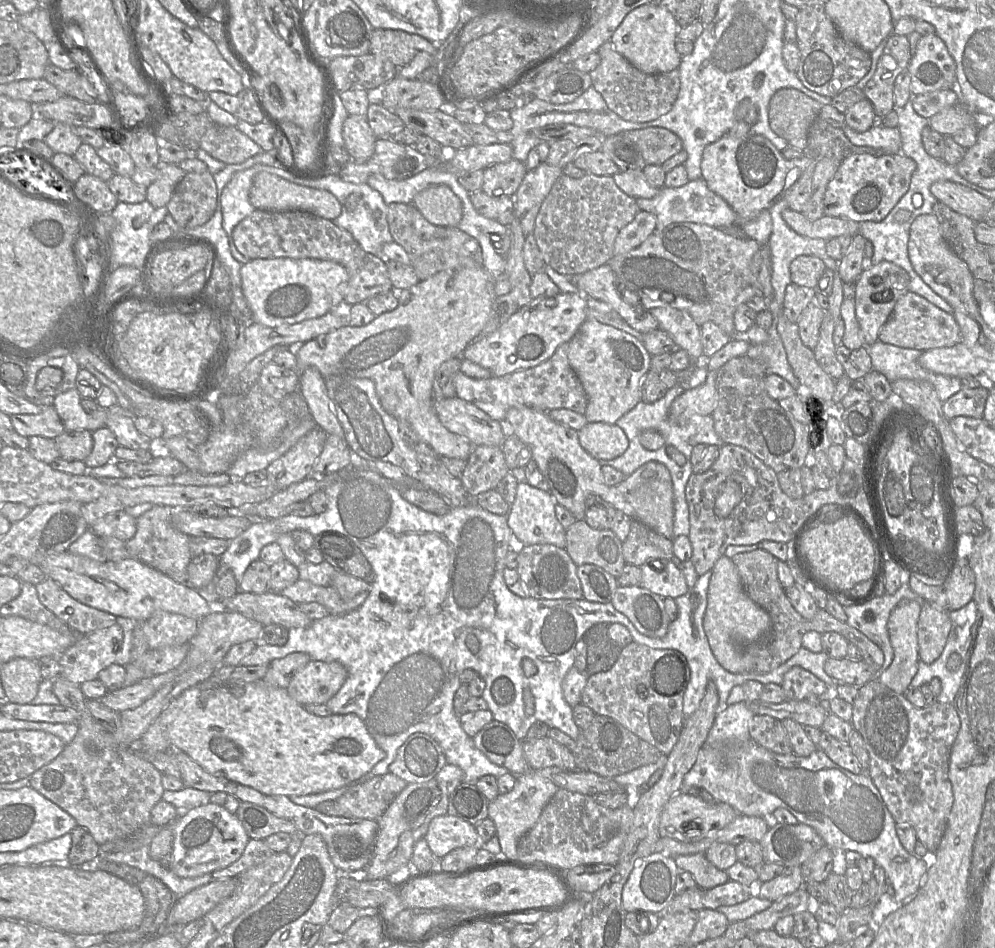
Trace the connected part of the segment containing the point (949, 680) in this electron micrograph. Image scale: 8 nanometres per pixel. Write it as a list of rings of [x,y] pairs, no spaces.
[[[972,599],[964,607],[949,612],[951,629],[942,654],[931,664],[926,664],[919,660],[917,673],[910,683],[911,687],[919,688],[924,684],[929,684],[932,678],[939,678],[941,681],[941,693],[938,695],[938,702],[953,703],[953,700],[962,684],[962,678],[965,674],[966,654],[970,647],[970,633],[971,628],[976,621],[976,615],[977,606],[974,599]]]

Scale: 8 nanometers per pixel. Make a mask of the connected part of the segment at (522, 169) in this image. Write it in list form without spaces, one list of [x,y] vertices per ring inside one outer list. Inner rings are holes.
[[[515,159],[493,164],[484,169],[481,191],[491,197],[513,197],[527,171],[525,164]]]

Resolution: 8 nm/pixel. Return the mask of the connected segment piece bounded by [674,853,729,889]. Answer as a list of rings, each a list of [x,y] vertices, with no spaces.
[[[705,853],[679,855],[674,860],[680,871],[691,873],[699,888],[711,889],[729,880],[727,873],[709,862]]]

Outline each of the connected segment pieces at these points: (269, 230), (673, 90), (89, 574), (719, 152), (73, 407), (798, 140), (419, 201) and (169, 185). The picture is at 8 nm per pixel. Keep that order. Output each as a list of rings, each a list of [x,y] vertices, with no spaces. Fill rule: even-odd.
[[[255,209],[254,212],[242,219],[234,227],[232,237],[239,252],[249,259],[280,257],[294,259],[312,258],[330,260],[343,265],[349,276],[344,302],[350,306],[358,303],[365,303],[369,298],[393,289],[386,262],[382,258],[365,252],[350,232],[339,228],[333,221],[307,211],[293,210],[271,212]]]
[[[610,41],[597,51],[599,65],[591,71],[592,87],[601,94],[608,108],[624,120],[649,122],[668,113],[680,91],[680,73],[674,69],[667,73],[645,74],[619,54]]]
[[[65,551],[45,558],[39,567],[47,578],[57,582],[75,600],[116,617],[130,618],[136,622],[145,622],[159,611],[200,620],[215,609],[198,590],[187,584],[178,583],[134,558],[100,562]]]
[[[726,133],[704,148],[701,174],[708,188],[724,198],[740,220],[747,221],[784,198],[812,161],[813,159],[807,156],[786,159],[782,152],[762,135],[732,137]]]
[[[77,388],[70,389],[54,397],[56,409],[65,431],[89,430],[91,432],[106,426],[107,413],[136,417],[130,411],[115,404],[109,408],[99,407],[87,413],[80,404],[81,395]]]
[[[779,89],[770,100],[769,124],[791,147],[804,151],[809,128],[821,109],[822,104],[797,89]]]
[[[433,184],[418,192],[412,205],[437,226],[457,227],[463,215],[461,199],[445,184]]]
[[[160,159],[158,166],[153,167],[158,168],[158,177],[146,187],[146,200],[154,207],[163,207],[169,202],[175,186],[185,176],[186,172],[178,164],[160,163]]]

